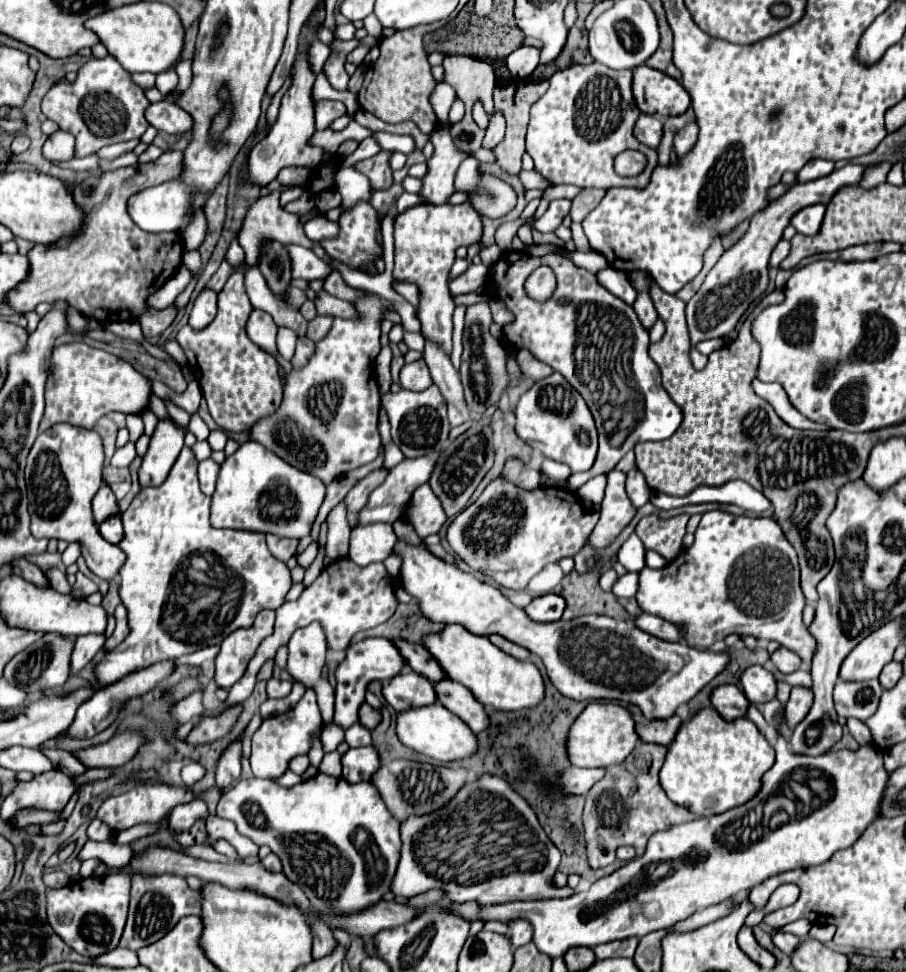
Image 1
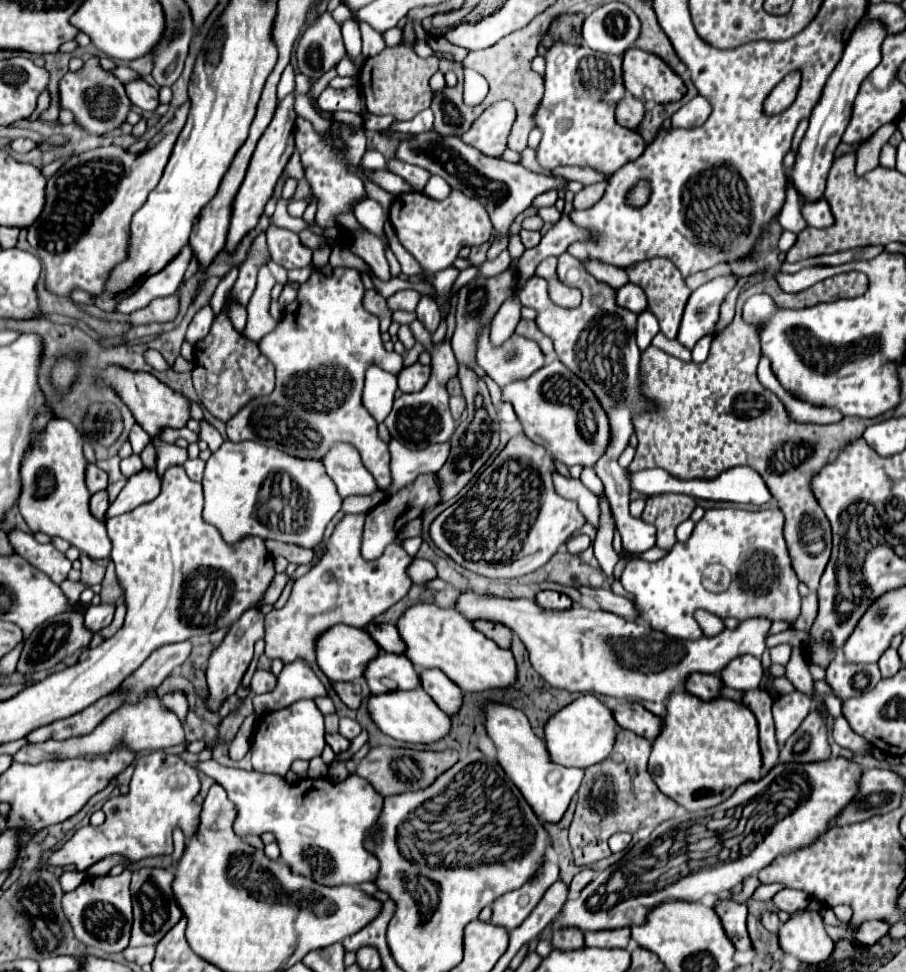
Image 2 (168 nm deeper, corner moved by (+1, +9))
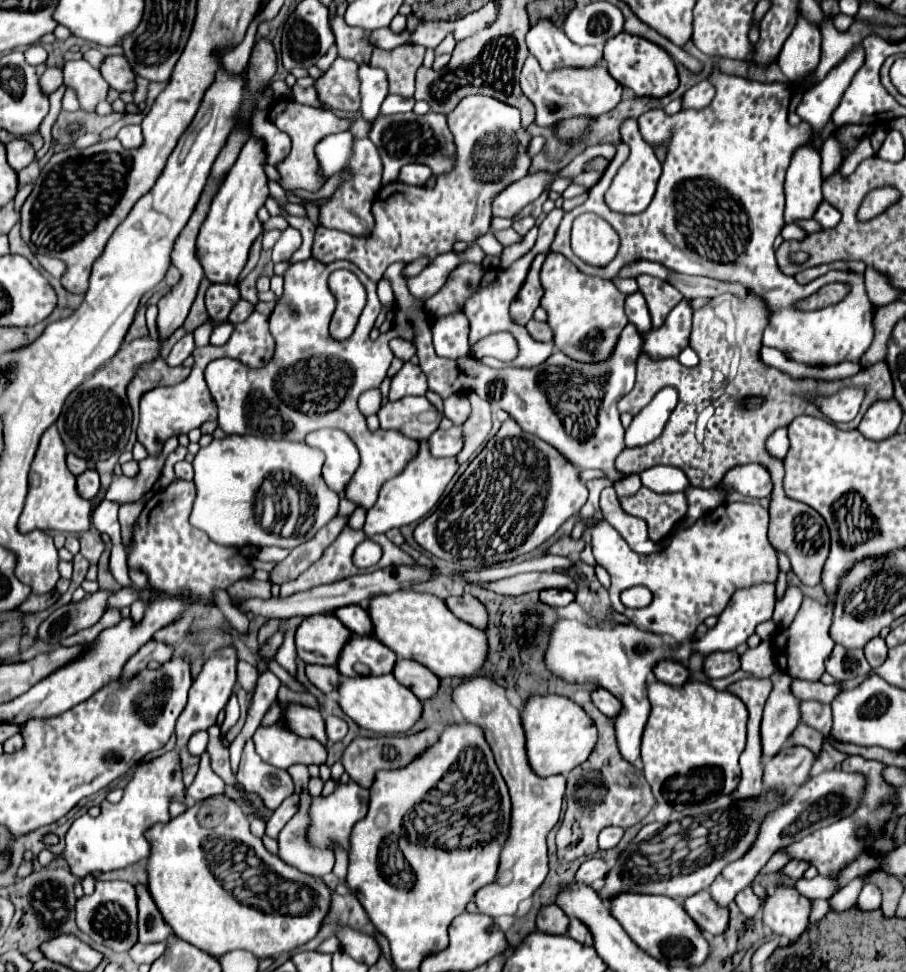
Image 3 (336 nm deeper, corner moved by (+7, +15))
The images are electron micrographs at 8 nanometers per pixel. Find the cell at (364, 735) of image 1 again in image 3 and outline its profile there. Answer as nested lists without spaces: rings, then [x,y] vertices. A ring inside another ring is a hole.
[[[328,716],[326,718],[326,736],[328,736],[330,744],[342,740],[346,736],[346,732],[348,732],[348,726],[342,718],[338,718],[338,716]]]

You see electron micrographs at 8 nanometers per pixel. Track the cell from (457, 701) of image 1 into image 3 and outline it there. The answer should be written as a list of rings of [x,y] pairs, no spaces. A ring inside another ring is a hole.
[[[398,660],[392,674],[402,686],[412,690],[414,696],[418,696],[420,700],[434,696],[440,684],[440,680],[426,666],[414,660]]]

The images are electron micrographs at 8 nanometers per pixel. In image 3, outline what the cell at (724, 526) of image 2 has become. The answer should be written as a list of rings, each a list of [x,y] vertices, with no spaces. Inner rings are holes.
[[[730,502],[714,512],[702,516],[694,526],[678,530],[668,548],[662,550],[658,556],[638,556],[636,552],[630,552],[630,546],[606,524],[604,520],[596,522],[592,532],[592,552],[596,562],[606,568],[606,572],[612,578],[610,586],[610,600],[612,608],[624,616],[630,618],[632,624],[642,626],[654,634],[670,634],[678,642],[686,642],[694,632],[696,626],[702,624],[708,616],[720,616],[726,604],[730,602],[732,594],[738,588],[748,588],[758,582],[776,582],[778,578],[778,560],[776,560],[776,550],[770,546],[768,536],[768,510],[764,510],[760,504],[748,504],[748,502]],[[632,586],[646,586],[654,600],[650,606],[642,610],[630,610],[620,602],[620,592],[622,588],[632,588]]]

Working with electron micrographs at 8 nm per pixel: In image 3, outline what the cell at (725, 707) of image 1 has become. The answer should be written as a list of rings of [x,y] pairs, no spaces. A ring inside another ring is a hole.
[[[662,660],[654,666],[654,676],[656,676],[656,680],[660,680],[664,684],[682,686],[688,680],[690,672],[688,672],[686,666],[682,666],[676,660]]]

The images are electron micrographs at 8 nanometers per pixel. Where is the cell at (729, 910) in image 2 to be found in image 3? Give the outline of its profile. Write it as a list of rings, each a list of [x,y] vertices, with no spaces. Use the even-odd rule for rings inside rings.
[[[700,890],[694,896],[684,898],[684,910],[698,924],[698,928],[710,934],[722,934],[728,924],[728,908],[718,908],[714,900],[710,900],[708,890]]]

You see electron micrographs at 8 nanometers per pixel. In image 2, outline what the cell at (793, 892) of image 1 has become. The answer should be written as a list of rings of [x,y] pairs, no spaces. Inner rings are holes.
[[[782,888],[780,892],[774,894],[772,898],[772,904],[778,908],[778,910],[784,910],[784,912],[800,912],[808,906],[810,902],[810,896],[802,890],[792,890],[792,888]]]

